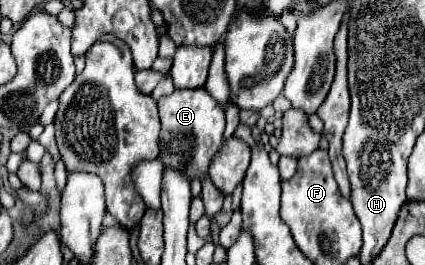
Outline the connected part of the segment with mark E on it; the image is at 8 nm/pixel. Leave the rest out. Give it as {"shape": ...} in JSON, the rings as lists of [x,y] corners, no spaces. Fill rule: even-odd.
{"shape":[[[175,89],[171,95],[165,95],[157,101],[161,131],[159,131],[159,149],[163,159],[171,159],[171,155],[183,153],[185,165],[183,173],[193,179],[205,179],[207,169],[213,157],[219,153],[223,145],[225,131],[225,109],[207,93],[207,89]],[[183,143],[189,143],[185,149]]]}

